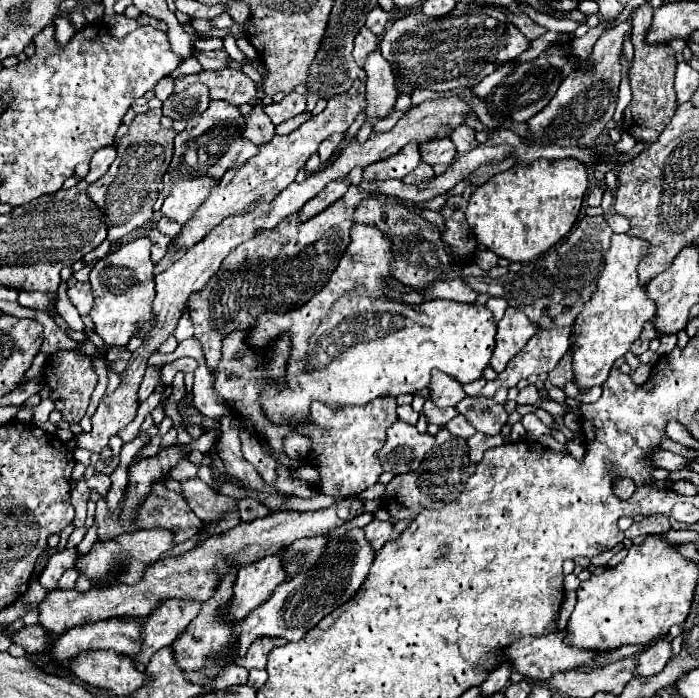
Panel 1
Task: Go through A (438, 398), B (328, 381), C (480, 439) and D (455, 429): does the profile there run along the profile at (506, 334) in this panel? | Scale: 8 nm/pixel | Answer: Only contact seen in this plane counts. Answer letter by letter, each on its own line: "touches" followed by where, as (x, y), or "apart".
A: apart
B: touches (495, 343)
C: apart
D: apart

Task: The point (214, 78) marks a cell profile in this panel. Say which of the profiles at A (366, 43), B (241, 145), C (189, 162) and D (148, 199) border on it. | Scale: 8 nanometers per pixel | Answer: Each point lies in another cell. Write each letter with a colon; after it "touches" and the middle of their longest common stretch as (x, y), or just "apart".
A: apart
B: apart
C: touches (225, 101)
D: apart

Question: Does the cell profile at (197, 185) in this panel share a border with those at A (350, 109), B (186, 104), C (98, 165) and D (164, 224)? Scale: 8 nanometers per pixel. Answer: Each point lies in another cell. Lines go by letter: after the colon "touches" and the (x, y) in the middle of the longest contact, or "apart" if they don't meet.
A: touches (200, 203)
B: apart
C: apart
D: touches (173, 219)

